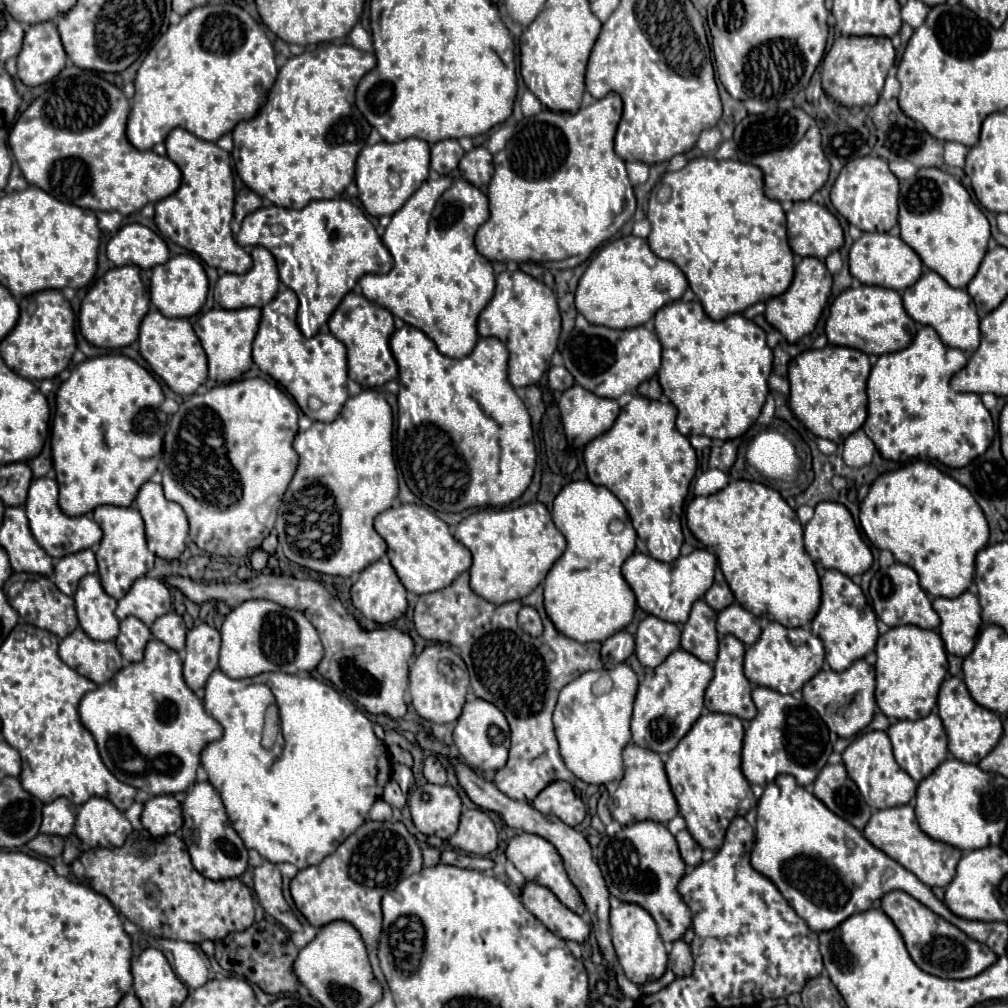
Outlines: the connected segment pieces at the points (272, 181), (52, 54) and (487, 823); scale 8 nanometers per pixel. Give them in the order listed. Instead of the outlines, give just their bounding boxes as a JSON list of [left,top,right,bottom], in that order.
[[232,44,376,210],[18,22,66,88],[450,810,498,856]]

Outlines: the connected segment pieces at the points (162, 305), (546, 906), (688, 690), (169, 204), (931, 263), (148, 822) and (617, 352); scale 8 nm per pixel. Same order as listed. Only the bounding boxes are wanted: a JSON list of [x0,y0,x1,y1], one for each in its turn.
[[150,254,208,318],[522,882,590,942],[632,648,712,752],[154,128,252,274],[900,168,990,288],[142,796,182,838],[562,314,662,398]]

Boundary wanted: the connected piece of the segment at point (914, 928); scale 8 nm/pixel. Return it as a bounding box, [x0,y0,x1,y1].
[882,890,996,980]

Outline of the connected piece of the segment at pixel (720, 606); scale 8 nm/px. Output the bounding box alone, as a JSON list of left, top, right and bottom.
[704,582,734,612]

